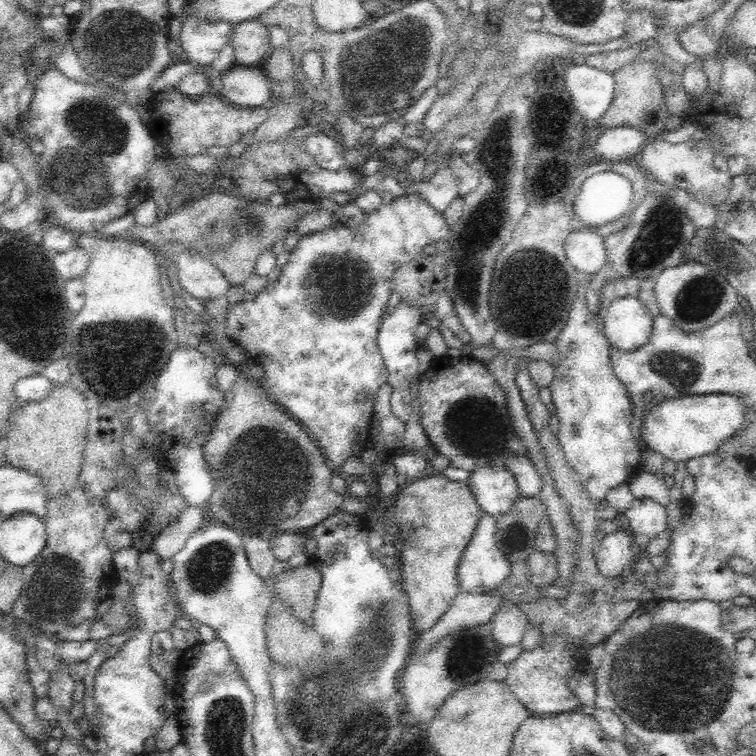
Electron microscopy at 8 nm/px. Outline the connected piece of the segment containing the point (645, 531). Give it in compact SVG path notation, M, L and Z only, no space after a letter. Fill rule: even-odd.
M633 499L625 514L634 535L651 538L668 530L665 506L652 499Z

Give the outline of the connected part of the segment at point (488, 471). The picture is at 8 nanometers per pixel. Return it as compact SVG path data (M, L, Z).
M504 465L475 468L468 481L483 513L494 519L510 511L520 497L517 480Z

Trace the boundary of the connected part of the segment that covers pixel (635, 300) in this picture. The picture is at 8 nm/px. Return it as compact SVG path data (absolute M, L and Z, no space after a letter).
M637 296L613 300L602 318L602 332L610 345L630 352L647 344L654 322L654 316L647 310Z

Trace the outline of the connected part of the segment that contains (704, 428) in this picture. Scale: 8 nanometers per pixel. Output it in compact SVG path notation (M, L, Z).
M732 394L675 396L663 400L650 409L645 416L641 435L650 450L662 455L665 459L685 463L690 458L716 453L723 442L730 440L748 422L745 419L747 409L744 401L739 396Z

